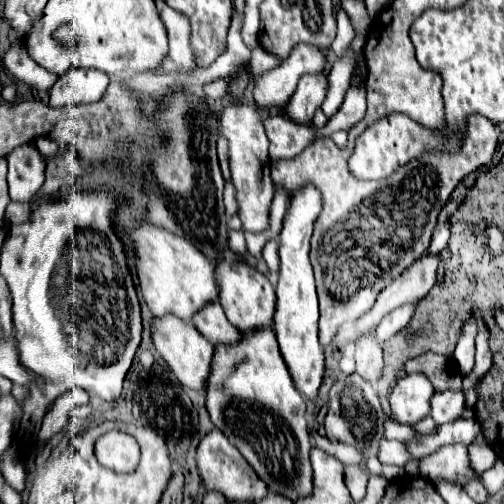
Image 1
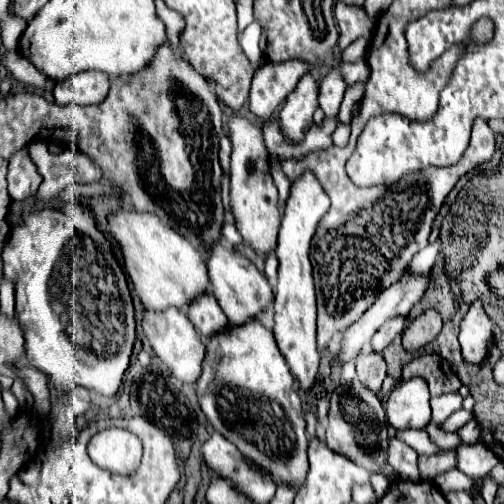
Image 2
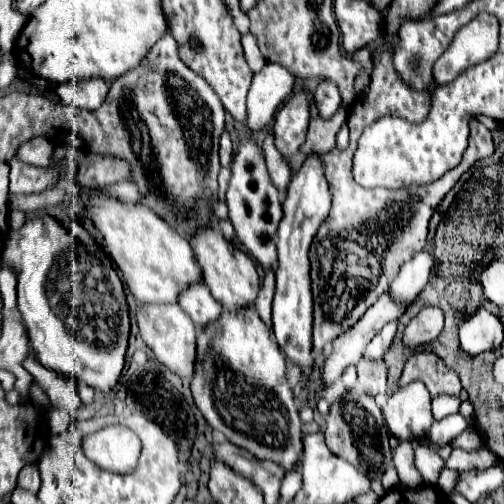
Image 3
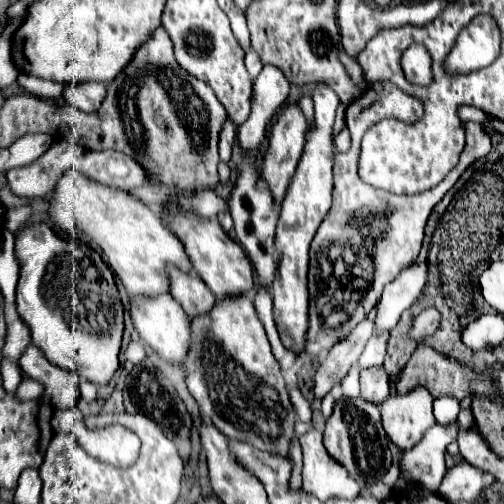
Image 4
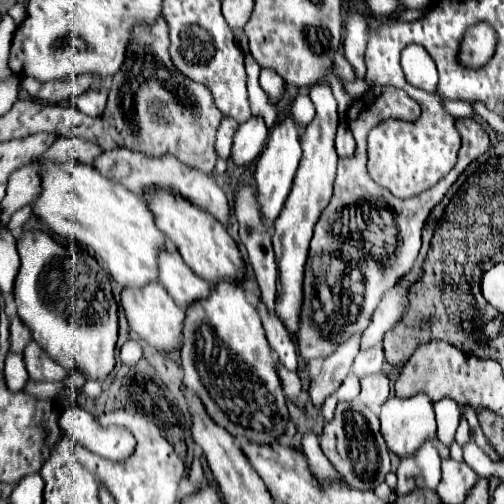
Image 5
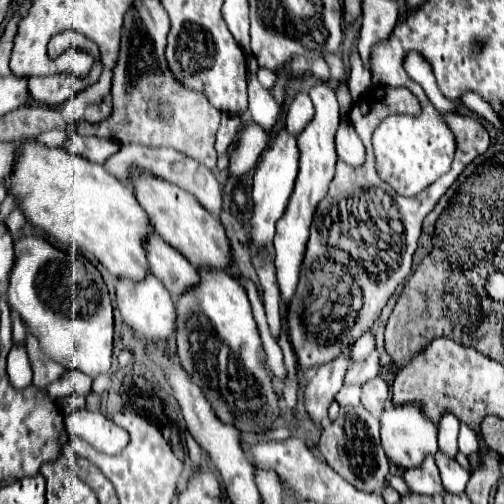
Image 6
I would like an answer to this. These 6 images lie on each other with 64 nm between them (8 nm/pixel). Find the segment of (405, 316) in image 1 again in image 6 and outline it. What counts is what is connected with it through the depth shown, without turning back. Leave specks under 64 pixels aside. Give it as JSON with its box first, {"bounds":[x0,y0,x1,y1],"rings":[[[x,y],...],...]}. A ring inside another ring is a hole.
{"bounds":[344,352,380,386],"rings":[[[372,352],[364,362],[358,362],[354,364],[346,376],[344,376],[344,386],[362,386],[364,382],[368,382],[370,378],[374,378],[378,374],[378,368],[380,368],[380,360],[378,360],[378,354]]]}

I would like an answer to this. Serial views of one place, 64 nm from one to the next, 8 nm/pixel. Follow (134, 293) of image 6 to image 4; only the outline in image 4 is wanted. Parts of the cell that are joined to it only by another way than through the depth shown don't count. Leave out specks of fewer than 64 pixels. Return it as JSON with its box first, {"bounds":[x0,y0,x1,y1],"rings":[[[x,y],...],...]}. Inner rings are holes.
{"bounds":[130,294,190,366],"rings":[[[170,294],[164,296],[130,296],[130,318],[140,338],[166,362],[180,366],[190,346],[190,316],[176,304]]]}

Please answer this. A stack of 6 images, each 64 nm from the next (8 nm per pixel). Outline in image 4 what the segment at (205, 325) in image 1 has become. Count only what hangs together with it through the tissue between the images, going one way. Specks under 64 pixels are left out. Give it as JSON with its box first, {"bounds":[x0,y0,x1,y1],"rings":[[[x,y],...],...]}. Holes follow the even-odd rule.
{"bounds":[168,268,216,316],"rings":[[[168,268],[170,294],[188,316],[198,316],[210,312],[216,298],[204,284],[204,280],[196,274],[184,274],[178,268]]]}

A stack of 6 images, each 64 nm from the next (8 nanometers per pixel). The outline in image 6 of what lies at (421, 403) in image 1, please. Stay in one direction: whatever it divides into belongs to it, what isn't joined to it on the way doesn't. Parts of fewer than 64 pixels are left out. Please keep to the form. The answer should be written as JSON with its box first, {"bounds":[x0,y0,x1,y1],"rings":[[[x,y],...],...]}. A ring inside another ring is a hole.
{"bounds":[380,404,438,470],"rings":[[[386,404],[386,410],[380,418],[380,430],[382,430],[382,444],[388,460],[396,464],[400,470],[404,468],[418,468],[424,462],[424,456],[438,452],[438,430],[430,420],[422,416],[422,410],[418,404],[404,404],[394,406]]]}

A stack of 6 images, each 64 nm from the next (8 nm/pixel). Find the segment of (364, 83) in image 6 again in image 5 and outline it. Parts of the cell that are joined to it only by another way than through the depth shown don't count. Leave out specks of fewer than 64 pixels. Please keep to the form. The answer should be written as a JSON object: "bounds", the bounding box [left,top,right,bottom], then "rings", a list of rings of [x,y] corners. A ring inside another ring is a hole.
{"bounds":[344,8,366,80],"rings":[[[354,8],[346,12],[344,20],[344,54],[356,72],[356,80],[366,80],[366,64],[364,64],[364,50],[366,50],[366,16],[360,16]]]}

